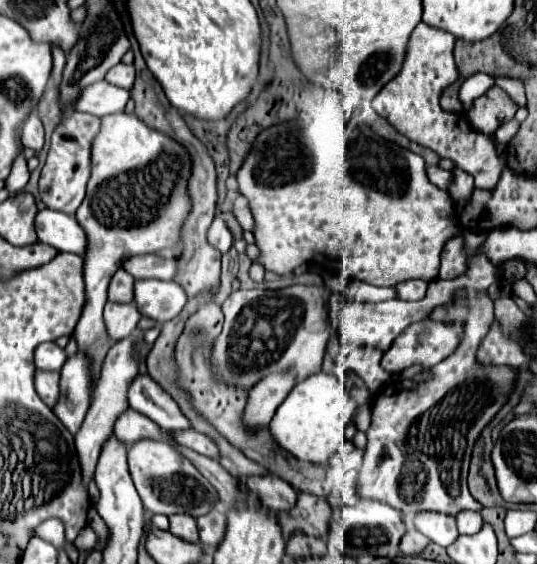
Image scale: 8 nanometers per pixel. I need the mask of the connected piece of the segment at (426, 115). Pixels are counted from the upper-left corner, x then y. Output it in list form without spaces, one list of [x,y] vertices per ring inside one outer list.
[[[419,23],[409,37],[405,63],[401,71],[379,91],[373,99],[373,109],[387,119],[401,135],[411,141],[433,149],[439,157],[451,159],[455,167],[467,171],[475,179],[475,187],[496,187],[505,163],[493,147],[489,136],[473,131],[465,113],[449,113],[439,107],[441,91],[457,79],[457,67],[453,61],[455,39],[449,31],[437,31],[425,23]]]

